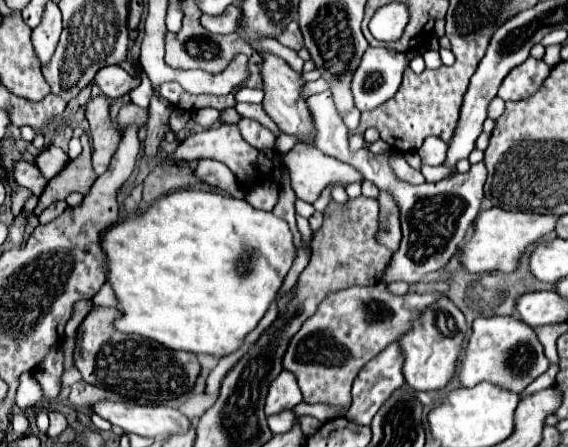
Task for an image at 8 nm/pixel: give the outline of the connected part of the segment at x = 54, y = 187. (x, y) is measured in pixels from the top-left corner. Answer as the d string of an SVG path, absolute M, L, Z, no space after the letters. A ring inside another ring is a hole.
M84 133L80 137L80 141L82 141L84 151L74 161L70 161L54 179L48 181L44 193L40 195L38 207L34 209L36 215L40 215L54 201L54 197L56 197L56 201L66 199L74 191L86 195L90 191L90 187L94 185L96 173L92 171L92 163L90 163L90 147L92 147L90 137Z

